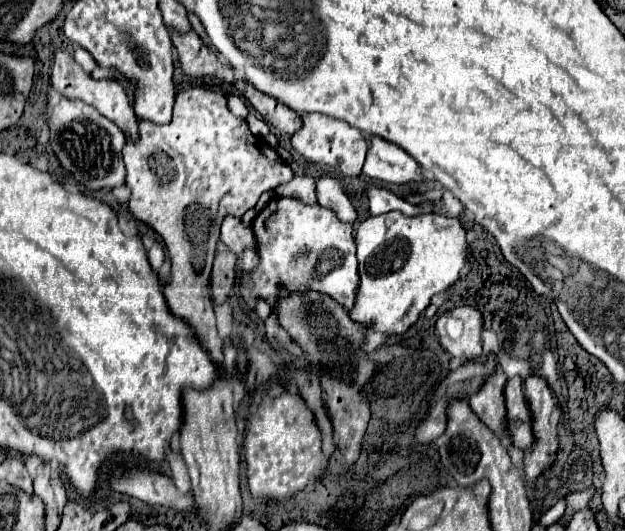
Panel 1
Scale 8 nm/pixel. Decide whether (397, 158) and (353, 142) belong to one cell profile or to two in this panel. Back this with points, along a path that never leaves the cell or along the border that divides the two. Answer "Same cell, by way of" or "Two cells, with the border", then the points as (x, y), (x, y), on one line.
Two cells, with the border (362, 174), (362, 169), (364, 168), (364, 163), (366, 162), (366, 153), (368, 153), (368, 144)

